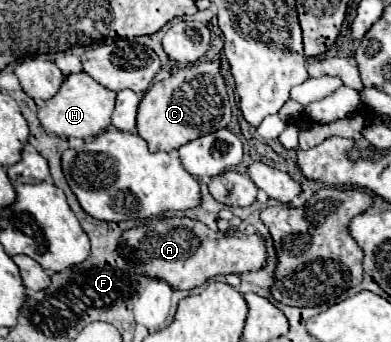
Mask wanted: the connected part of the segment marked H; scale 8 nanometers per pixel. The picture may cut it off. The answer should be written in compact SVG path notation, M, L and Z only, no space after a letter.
M86 72L70 74L62 82L60 90L44 104L38 106L38 118L40 126L54 136L64 138L88 138L98 136L110 126L110 116L114 110L116 92L100 86L96 80L92 80Z

